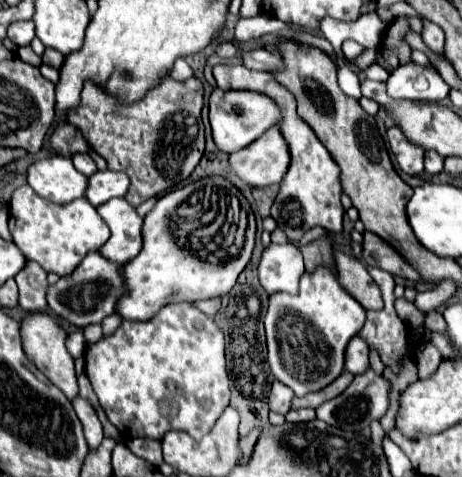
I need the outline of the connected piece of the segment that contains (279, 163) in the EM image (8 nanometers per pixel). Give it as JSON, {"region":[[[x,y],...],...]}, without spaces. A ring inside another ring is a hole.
{"region":[[[279,127],[267,129],[263,137],[251,145],[229,155],[229,165],[233,173],[251,187],[267,187],[279,183],[289,165],[287,143],[279,133]]]}

